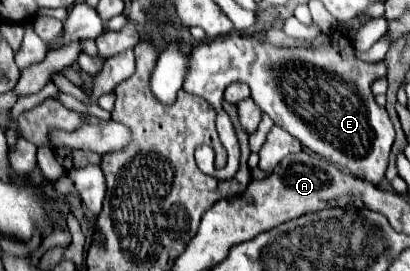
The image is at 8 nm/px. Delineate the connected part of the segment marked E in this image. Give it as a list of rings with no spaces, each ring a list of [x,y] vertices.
[[[334,31],[334,37],[326,45],[320,47],[298,47],[298,49],[280,49],[272,47],[270,43],[262,41],[260,33],[234,33],[234,37],[218,37],[206,43],[200,43],[190,53],[190,71],[184,83],[184,91],[190,91],[198,97],[204,97],[208,103],[212,103],[218,111],[216,127],[220,135],[220,143],[228,153],[228,161],[224,167],[216,167],[216,153],[212,147],[202,145],[196,151],[196,163],[206,175],[214,175],[218,179],[230,179],[234,171],[238,171],[240,165],[240,146],[237,135],[228,114],[222,109],[224,89],[230,83],[246,83],[252,91],[254,101],[260,105],[260,109],[274,121],[274,125],[284,127],[290,135],[294,135],[304,147],[310,151],[326,157],[328,161],[336,163],[336,159],[344,159],[344,169],[368,179],[370,183],[378,185],[384,179],[390,147],[394,143],[394,127],[390,123],[390,117],[384,107],[380,107],[374,101],[372,95],[372,83],[376,79],[386,77],[386,63],[366,63],[356,57],[356,49],[350,37],[344,37],[342,31]]]

